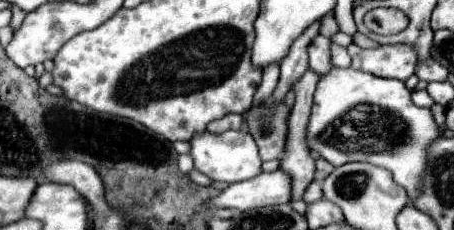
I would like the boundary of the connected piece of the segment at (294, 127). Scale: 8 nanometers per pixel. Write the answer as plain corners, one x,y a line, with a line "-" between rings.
311,69
295,83
295,105
289,117
289,139
287,139
287,149
285,155
281,159
281,171
285,171
291,177
291,199
297,201
303,197
305,189
309,187
309,183
315,179
315,159
311,157
311,149
307,145
307,125
309,125
309,115
311,115
311,105
313,105
313,93
317,87
317,73
313,73

